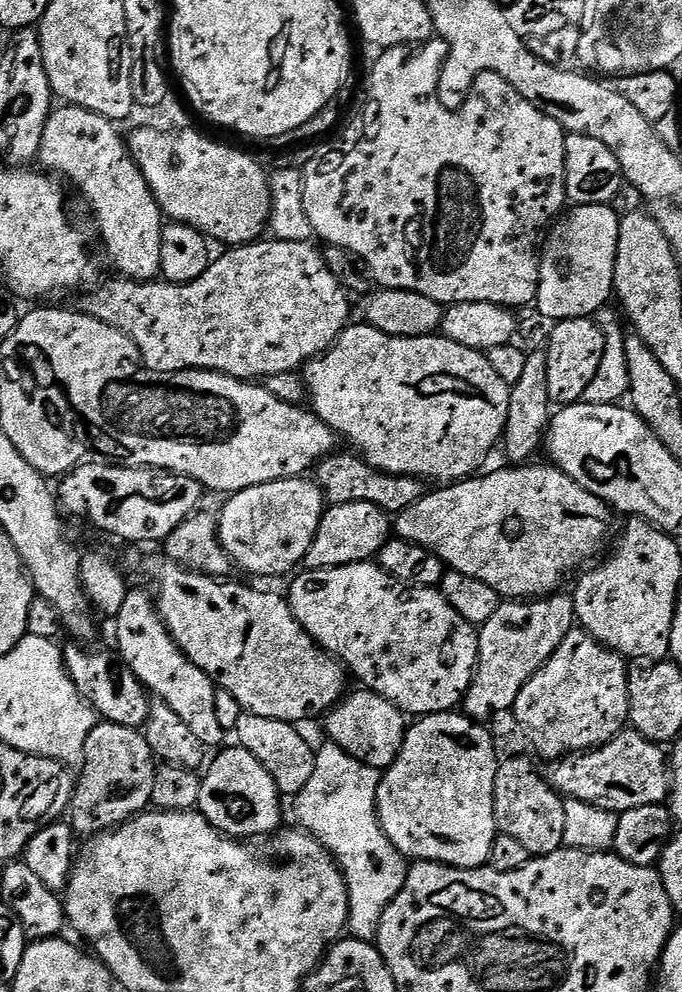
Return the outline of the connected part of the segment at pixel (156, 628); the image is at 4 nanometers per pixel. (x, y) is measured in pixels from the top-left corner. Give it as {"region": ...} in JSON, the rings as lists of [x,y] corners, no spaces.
{"region":[[[128,591],[126,602],[122,602],[122,610],[115,616],[114,624],[115,647],[124,665],[134,670],[136,677],[155,699],[164,700],[166,706],[170,706],[170,710],[174,710],[174,714],[178,714],[178,718],[190,726],[190,731],[204,743],[205,749],[219,749],[225,741],[224,724],[220,721],[223,720],[222,713],[214,706],[217,687],[178,647],[156,609],[155,599],[144,592]]]}

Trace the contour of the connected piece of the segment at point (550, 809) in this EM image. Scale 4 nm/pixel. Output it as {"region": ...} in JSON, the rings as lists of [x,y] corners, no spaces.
{"region":[[[524,756],[500,760],[494,778],[494,818],[503,835],[517,840],[529,857],[549,856],[564,847],[566,810],[559,792]]]}

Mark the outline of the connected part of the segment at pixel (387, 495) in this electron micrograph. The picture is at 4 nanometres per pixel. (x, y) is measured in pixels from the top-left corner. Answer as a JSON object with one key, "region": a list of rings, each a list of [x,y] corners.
{"region":[[[337,450],[332,455],[325,456],[314,469],[315,482],[324,492],[324,499],[329,505],[370,502],[384,512],[399,514],[417,504],[426,494],[425,481],[418,480],[415,476],[395,476],[383,472],[376,468],[375,463],[348,452]]]}

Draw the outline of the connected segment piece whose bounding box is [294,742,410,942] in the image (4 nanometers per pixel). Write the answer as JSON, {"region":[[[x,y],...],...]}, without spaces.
{"region":[[[324,742],[324,745],[319,745],[310,782],[306,782],[306,786],[294,800],[296,816],[300,819],[299,827],[314,837],[323,848],[328,849],[340,865],[340,873],[348,887],[347,931],[351,939],[369,942],[375,941],[382,914],[386,906],[390,906],[390,902],[394,902],[394,898],[402,890],[410,867],[409,861],[393,846],[390,838],[386,838],[376,813],[381,775],[381,769],[366,766],[358,762],[358,758],[350,758],[350,754],[346,754],[346,750],[342,750],[338,745]]]}

